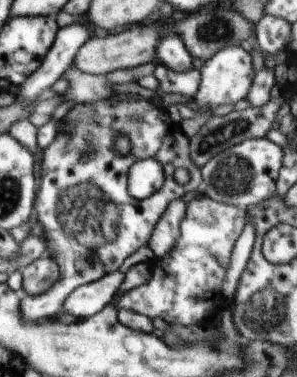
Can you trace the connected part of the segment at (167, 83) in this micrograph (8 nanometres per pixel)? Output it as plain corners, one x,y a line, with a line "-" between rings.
157,64
152,75
157,79
157,89
155,89
155,96
149,100
151,103
156,104
157,107
161,106
159,99
161,94
177,94
184,95
185,97
194,97
197,92
200,75
198,70
171,71
163,65

